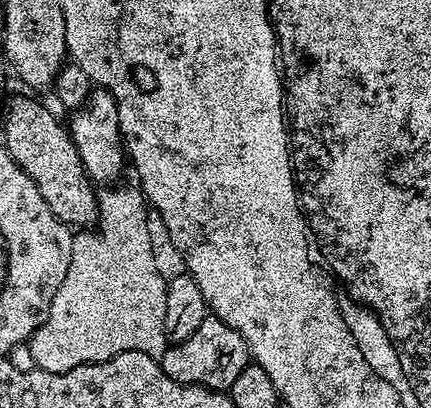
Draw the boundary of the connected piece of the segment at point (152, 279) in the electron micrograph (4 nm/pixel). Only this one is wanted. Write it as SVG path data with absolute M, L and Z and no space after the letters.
M131 186L100 189L97 194L97 229L87 228L72 237L69 272L65 272L65 280L61 280L57 296L53 296L49 316L29 339L38 369L45 372L69 372L90 362L116 358L121 352L130 350L140 350L150 358L157 359L162 359L163 353L167 351L169 343L165 332L165 296L168 279L163 278L155 263L155 246L151 243L151 226L147 223L149 203L142 190Z

